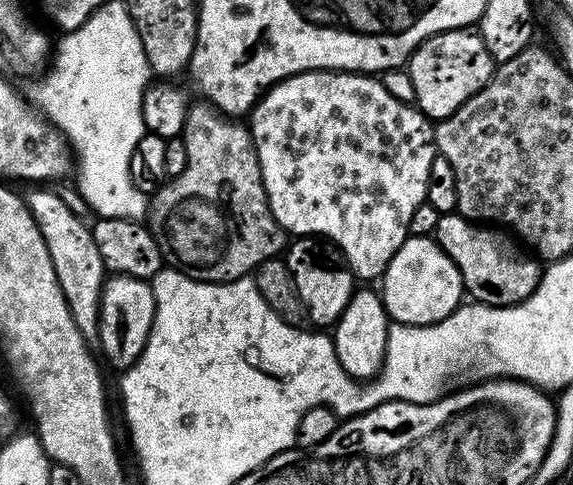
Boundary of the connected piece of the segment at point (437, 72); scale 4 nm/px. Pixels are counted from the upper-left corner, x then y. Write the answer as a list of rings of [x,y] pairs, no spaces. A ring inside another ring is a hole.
[[[451,28],[426,38],[413,50],[406,65],[406,73],[413,83],[414,104],[427,119],[444,120],[462,102],[478,94],[490,82],[494,71],[494,57],[479,31],[467,28]]]

